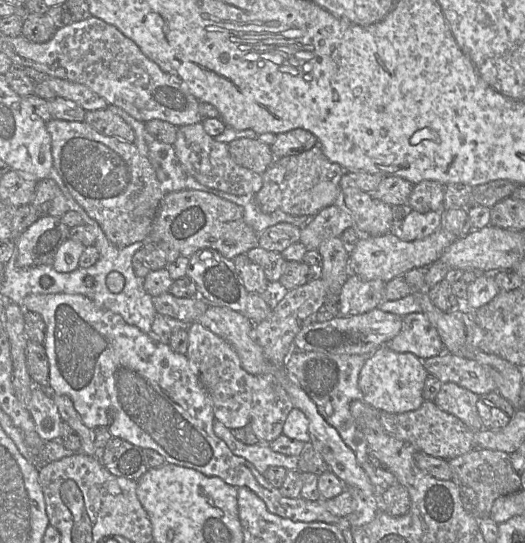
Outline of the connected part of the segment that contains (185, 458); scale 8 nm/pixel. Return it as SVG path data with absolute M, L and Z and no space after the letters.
M30 294L24 298L23 309L41 315L46 325L44 347L49 362L47 392L69 397L83 424L93 430L105 427L112 437L123 439L141 449L152 449L162 455L166 463L191 468L206 476L221 478L235 487L248 487L263 500L269 512L292 521L320 521L337 524L340 517L324 506L328 499L317 501L301 497L284 497L246 459L234 455L213 430L213 403L193 372L187 355L172 350L169 344L154 339L111 311L97 307L81 294Z

